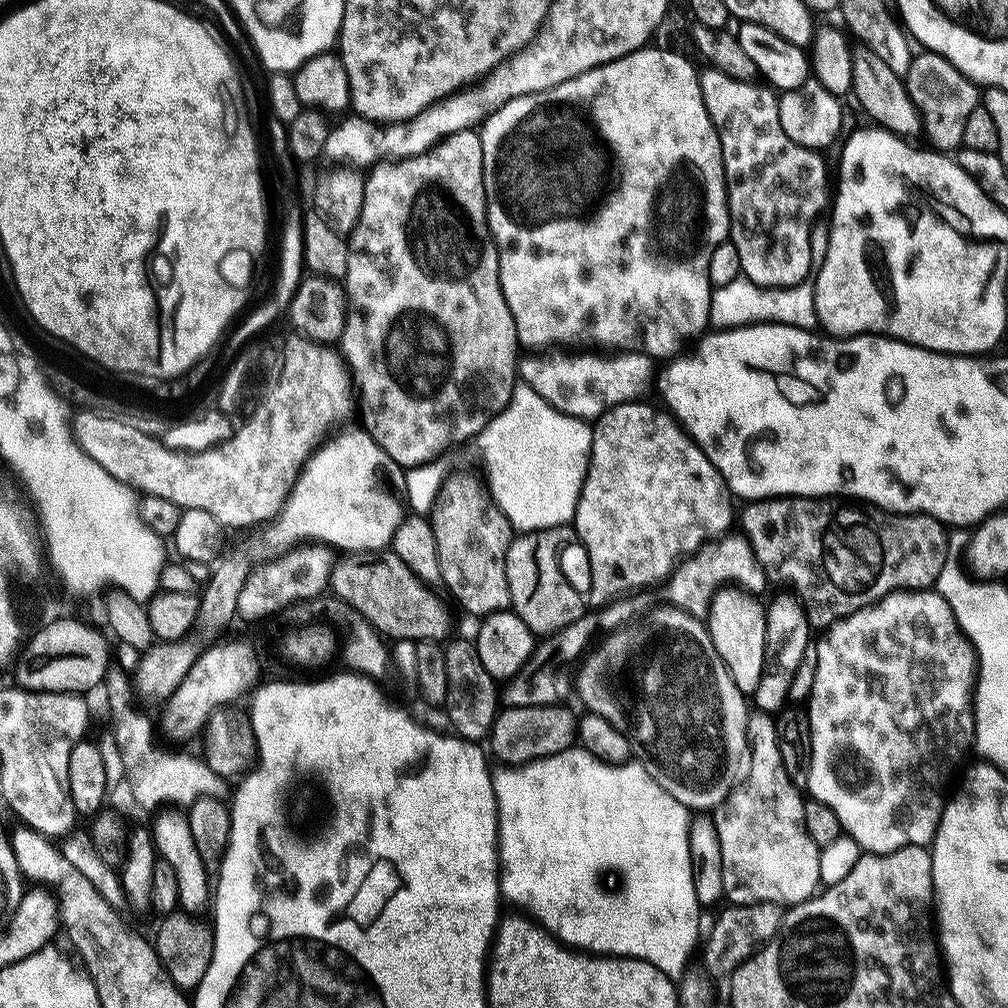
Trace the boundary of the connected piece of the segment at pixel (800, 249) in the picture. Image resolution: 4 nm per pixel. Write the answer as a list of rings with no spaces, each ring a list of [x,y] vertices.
[[[711,66],[705,67],[705,69],[700,72],[700,85],[702,86],[703,101],[706,102],[707,113],[710,114],[711,122],[716,128],[716,136],[722,146],[730,242],[738,250],[738,262],[743,279],[754,282],[760,288],[792,288],[795,284],[803,284],[809,279],[810,273],[813,271],[812,230],[821,219],[820,211],[823,208],[825,211],[830,204],[830,180],[828,184],[828,168],[824,165],[823,158],[820,157],[823,155],[817,149],[807,148],[794,142],[794,138],[786,138],[786,130],[782,130],[782,118],[778,116],[779,99],[769,87],[763,86],[764,88],[762,88],[754,84],[756,82],[735,79],[724,71],[719,71]]]

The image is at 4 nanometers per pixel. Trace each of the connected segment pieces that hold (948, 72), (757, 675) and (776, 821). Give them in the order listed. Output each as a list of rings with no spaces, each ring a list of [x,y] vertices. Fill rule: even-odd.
[[[927,50],[921,53],[921,56],[920,53],[913,55],[908,67],[908,93],[921,114],[923,133],[932,139],[931,147],[948,154],[961,147],[966,118],[970,118],[970,110],[981,103],[982,96],[977,85],[966,79],[945,56]]]
[[[723,589],[713,598],[706,617],[708,637],[714,642],[714,650],[718,650],[730,678],[734,678],[734,686],[738,686],[738,690],[745,694],[755,692],[766,667],[764,650],[768,647],[768,617],[765,605],[763,603],[760,605],[756,600],[759,599],[749,591]]]
[[[764,714],[749,715],[748,745],[752,748],[750,774],[727,796],[724,803],[711,813],[722,854],[722,886],[729,905],[791,906],[817,895],[821,887],[818,874],[820,848],[812,841],[810,834],[806,834],[806,826],[802,822],[805,797],[800,796],[799,790],[794,786],[794,779],[783,765],[778,726],[770,720],[773,719]]]

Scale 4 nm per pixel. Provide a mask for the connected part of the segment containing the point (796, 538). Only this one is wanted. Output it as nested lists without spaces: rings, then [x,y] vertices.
[[[778,496],[743,506],[738,512],[738,524],[744,527],[743,535],[758,564],[784,564],[784,582],[792,588],[800,584],[798,596],[813,629],[826,630],[836,620],[869,608],[892,592],[931,589],[950,556],[945,525],[933,516],[886,512],[860,502],[814,496]]]

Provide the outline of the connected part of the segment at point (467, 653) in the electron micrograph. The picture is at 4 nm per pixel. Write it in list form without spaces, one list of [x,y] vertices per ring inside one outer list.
[[[449,639],[447,641],[446,647],[444,648],[446,678],[448,679],[446,709],[448,708],[448,720],[452,723],[451,731],[462,740],[477,742],[487,741],[492,735],[492,723],[496,721],[497,711],[502,704],[501,697],[498,695],[498,690],[496,694],[498,682],[486,670],[486,666],[482,666],[482,658],[478,658],[478,650],[471,639],[451,640],[452,639]]]

